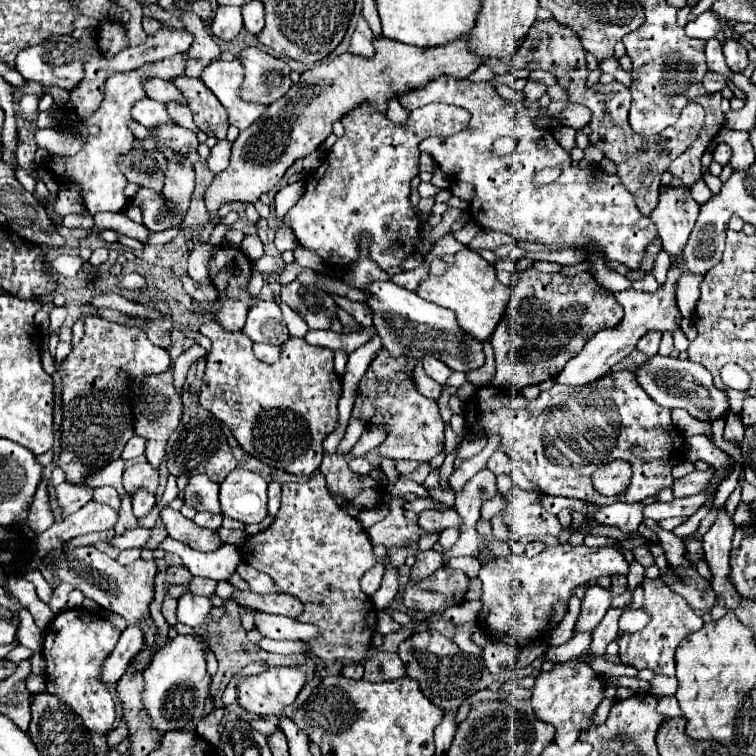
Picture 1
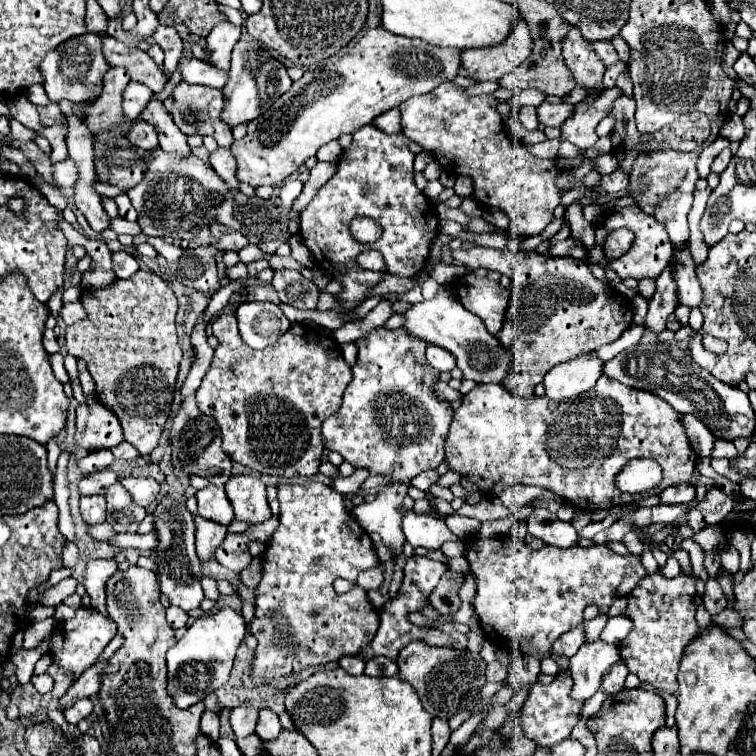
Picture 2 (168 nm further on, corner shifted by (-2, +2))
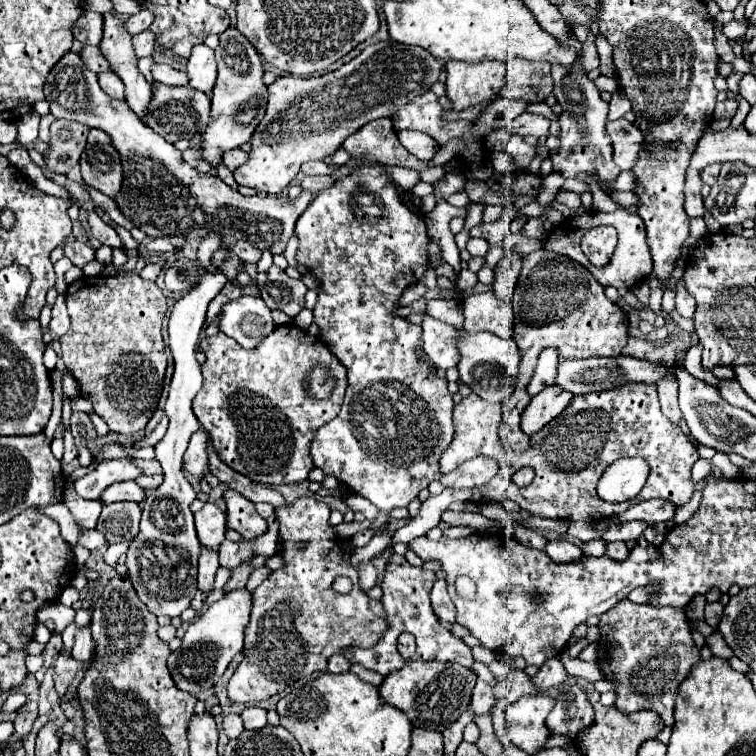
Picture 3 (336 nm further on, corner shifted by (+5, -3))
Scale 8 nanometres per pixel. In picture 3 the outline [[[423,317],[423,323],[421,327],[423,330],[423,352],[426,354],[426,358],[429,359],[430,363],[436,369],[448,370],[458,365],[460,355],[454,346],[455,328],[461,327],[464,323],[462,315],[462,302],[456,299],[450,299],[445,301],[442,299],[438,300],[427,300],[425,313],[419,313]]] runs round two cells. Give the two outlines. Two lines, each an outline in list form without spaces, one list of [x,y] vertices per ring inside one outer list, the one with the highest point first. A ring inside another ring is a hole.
[[[442,299],[427,300],[425,313],[428,313],[431,317],[441,320],[454,328],[461,327],[464,323],[462,302],[456,299],[450,299],[450,301]]]
[[[419,313],[423,317],[423,352],[436,369],[448,370],[458,365],[460,355],[454,346],[455,328],[431,317],[428,313]]]

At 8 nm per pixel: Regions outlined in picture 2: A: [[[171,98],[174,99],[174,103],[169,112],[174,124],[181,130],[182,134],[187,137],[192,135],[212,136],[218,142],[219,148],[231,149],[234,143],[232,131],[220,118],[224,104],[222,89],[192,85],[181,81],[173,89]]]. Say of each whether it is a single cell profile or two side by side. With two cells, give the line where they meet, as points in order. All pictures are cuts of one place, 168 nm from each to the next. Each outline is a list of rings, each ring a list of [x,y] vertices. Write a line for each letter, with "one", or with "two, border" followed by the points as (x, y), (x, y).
A: one

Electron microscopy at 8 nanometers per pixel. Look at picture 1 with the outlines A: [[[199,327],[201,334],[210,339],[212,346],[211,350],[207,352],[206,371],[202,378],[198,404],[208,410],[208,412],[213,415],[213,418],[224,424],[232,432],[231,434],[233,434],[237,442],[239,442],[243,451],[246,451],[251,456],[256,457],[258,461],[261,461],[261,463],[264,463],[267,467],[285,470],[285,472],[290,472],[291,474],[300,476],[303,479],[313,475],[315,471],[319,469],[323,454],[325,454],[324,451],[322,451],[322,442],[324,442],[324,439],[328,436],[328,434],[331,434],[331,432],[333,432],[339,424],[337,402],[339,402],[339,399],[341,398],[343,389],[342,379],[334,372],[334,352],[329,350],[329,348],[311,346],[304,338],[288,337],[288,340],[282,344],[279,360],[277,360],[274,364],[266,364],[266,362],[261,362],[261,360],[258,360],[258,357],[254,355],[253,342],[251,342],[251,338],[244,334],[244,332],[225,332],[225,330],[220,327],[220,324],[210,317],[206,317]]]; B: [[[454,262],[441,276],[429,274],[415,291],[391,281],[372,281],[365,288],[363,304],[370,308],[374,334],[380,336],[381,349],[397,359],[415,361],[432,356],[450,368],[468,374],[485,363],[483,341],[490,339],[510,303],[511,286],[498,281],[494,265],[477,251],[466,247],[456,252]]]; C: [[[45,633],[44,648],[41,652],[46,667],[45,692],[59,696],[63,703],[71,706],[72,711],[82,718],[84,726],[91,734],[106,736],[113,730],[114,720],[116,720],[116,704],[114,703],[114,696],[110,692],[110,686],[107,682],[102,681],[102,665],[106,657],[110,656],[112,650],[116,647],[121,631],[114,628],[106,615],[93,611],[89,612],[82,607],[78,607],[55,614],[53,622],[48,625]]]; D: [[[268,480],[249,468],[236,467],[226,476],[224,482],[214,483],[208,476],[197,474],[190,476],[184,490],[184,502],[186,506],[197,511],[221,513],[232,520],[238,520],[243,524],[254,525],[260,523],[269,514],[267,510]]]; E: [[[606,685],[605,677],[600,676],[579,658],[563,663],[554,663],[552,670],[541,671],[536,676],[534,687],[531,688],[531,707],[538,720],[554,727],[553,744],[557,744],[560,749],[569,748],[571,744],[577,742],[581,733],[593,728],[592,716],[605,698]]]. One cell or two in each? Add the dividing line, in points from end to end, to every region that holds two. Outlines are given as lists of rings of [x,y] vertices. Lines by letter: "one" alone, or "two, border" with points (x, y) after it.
A: one
B: two, border (414, 291), (429, 301), (443, 307), (448, 307), (453, 312), (457, 325), (482, 342)
C: one
D: two, border (219, 485), (218, 502), (221, 512)
E: one

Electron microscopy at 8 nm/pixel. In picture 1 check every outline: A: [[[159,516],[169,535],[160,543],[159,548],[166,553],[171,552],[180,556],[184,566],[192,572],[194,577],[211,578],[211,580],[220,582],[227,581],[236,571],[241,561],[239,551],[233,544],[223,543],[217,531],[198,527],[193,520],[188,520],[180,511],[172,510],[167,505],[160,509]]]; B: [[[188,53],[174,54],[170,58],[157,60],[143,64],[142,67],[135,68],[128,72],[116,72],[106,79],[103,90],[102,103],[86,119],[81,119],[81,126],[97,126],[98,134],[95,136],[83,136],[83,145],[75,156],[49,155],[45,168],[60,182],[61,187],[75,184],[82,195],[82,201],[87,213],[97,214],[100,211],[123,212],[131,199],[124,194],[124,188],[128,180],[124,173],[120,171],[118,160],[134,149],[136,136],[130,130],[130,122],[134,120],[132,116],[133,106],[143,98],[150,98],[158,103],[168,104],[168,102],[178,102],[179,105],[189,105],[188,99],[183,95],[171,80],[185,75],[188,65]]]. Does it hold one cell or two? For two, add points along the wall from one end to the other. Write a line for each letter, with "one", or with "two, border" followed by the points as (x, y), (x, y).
A: two, border (169, 534), (174, 539), (199, 551), (209, 552), (219, 547), (222, 542)
B: two, border (170, 81), (160, 77), (150, 77), (142, 84), (147, 96)

